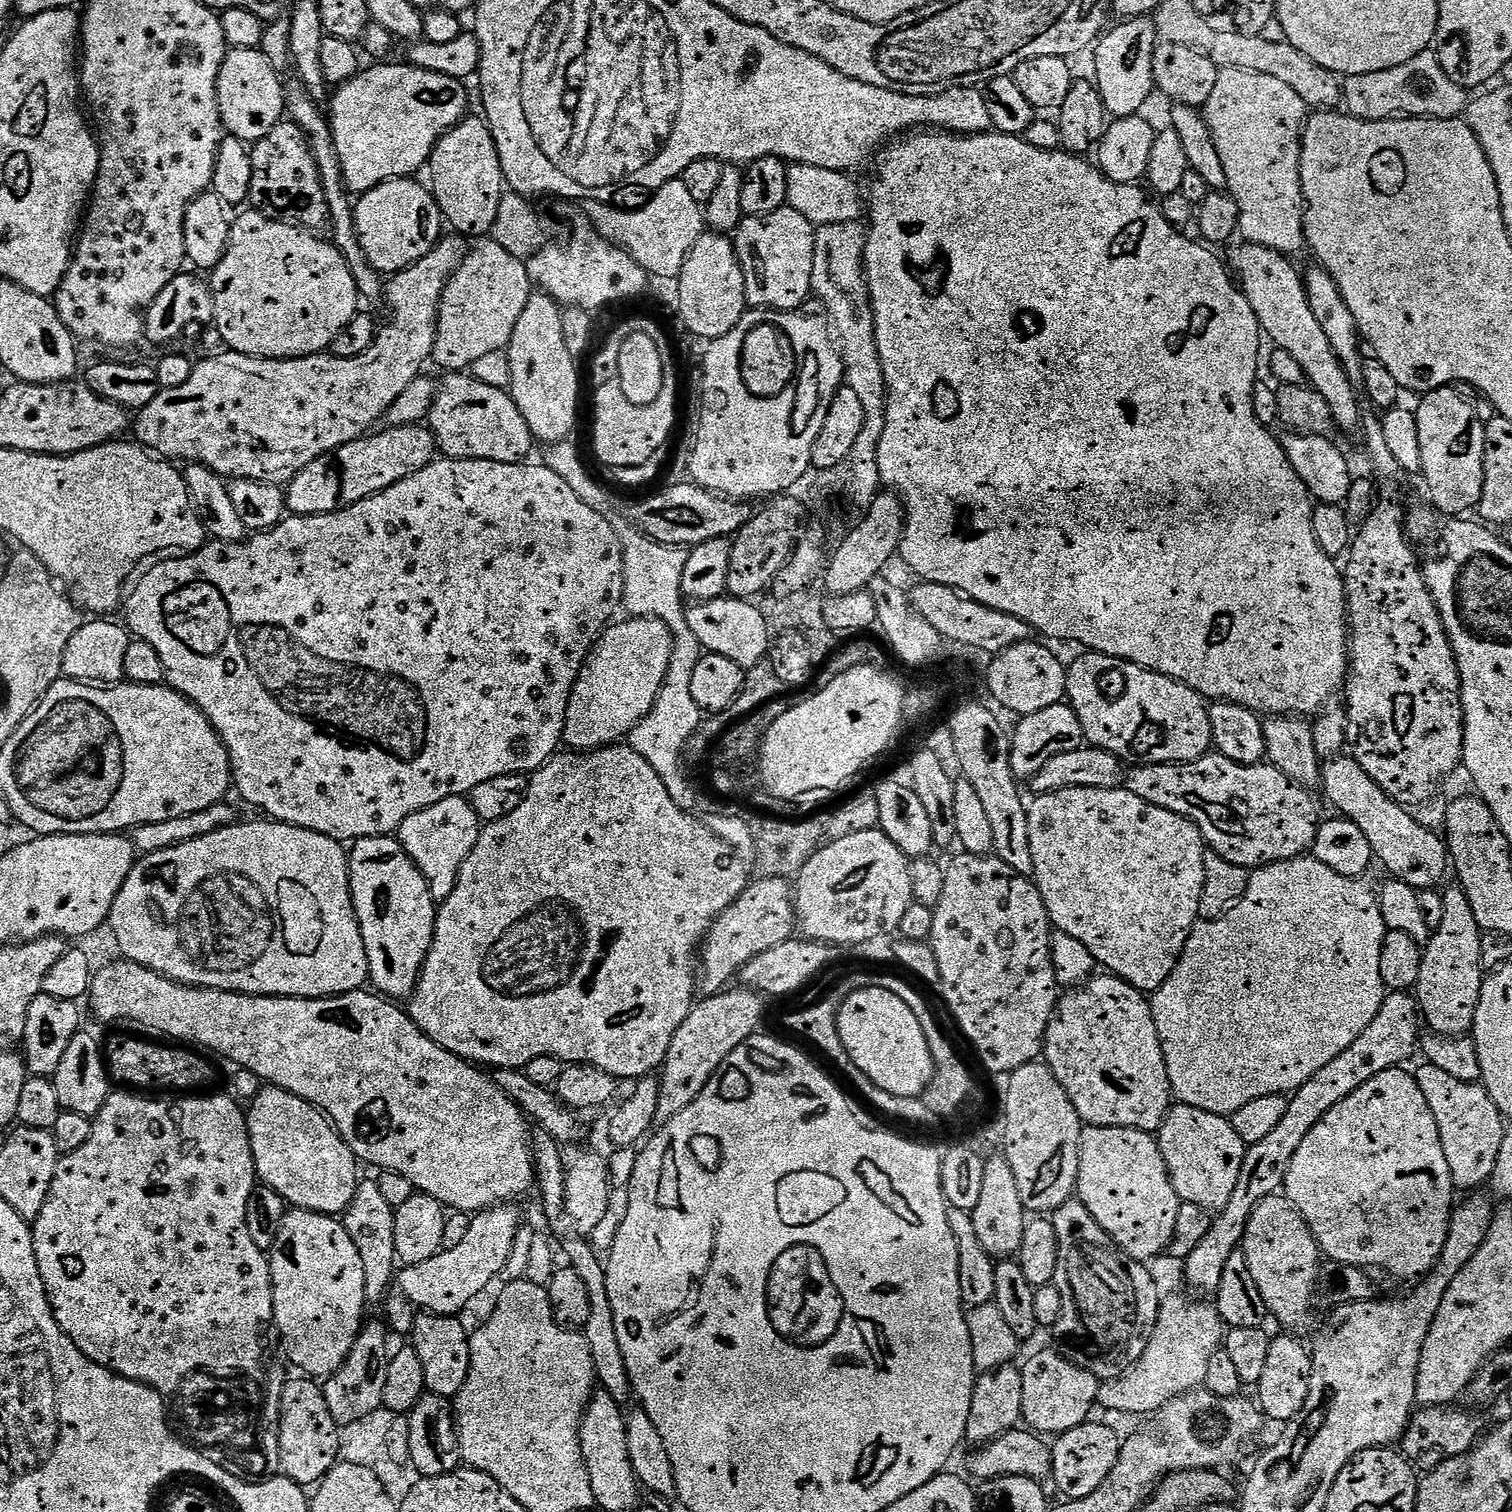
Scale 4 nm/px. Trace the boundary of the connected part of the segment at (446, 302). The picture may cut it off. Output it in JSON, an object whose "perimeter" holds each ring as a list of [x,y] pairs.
{"perimeter":[[[488,238],[471,249],[458,266],[456,273],[448,280],[442,298],[438,302],[440,313],[434,316],[436,341],[432,347],[431,363],[444,368],[445,373],[463,372],[471,369],[478,358],[485,354],[505,351],[514,334],[514,326],[518,326],[518,317],[526,310],[526,302],[534,295],[534,285],[528,277],[528,265],[519,260],[510,250],[502,250],[496,241]]]}

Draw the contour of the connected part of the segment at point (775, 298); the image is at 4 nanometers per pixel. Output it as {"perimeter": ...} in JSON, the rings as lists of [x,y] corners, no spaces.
{"perimeter":[[[789,206],[765,216],[745,216],[740,221],[734,243],[744,271],[744,299],[749,309],[795,312],[805,307],[803,304],[812,296],[816,229],[798,210]]]}

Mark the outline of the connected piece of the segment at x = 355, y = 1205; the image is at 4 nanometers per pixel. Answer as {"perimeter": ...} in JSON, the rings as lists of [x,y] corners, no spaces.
{"perimeter":[[[361,1179],[356,1185],[356,1193],[342,1215],[346,1234],[358,1249],[362,1257],[362,1274],[364,1275],[364,1294],[369,1301],[379,1301],[387,1297],[398,1276],[398,1261],[394,1250],[394,1218],[396,1209],[386,1203],[384,1195],[378,1191],[375,1179]]]}

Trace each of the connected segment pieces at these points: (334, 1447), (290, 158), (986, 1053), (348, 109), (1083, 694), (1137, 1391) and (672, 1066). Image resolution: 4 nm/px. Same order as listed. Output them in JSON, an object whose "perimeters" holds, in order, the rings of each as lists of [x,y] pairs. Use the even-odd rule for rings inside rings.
{"perimeters":[[[[289,1379],[280,1395],[280,1466],[279,1471],[289,1480],[301,1486],[319,1485],[329,1470],[340,1460],[339,1438],[341,1429],[330,1414],[330,1406],[326,1406],[323,1387],[315,1379]]],[[[285,118],[266,134],[266,138],[251,145],[252,173],[250,174],[251,207],[266,218],[280,220],[307,228],[313,234],[320,234],[331,225],[332,216],[326,206],[326,194],[322,190],[322,178],[314,162],[314,154],[308,145],[306,134]]],[[[994,854],[959,855],[947,861],[942,898],[938,898],[932,909],[934,930],[930,943],[934,958],[938,958],[938,991],[944,995],[965,1038],[976,1047],[981,1062],[992,1074],[1011,1074],[1041,1059],[1044,1035],[1056,1012],[1058,985],[1052,961],[1054,929],[1042,902],[1042,894],[1029,877],[1018,874],[1018,870],[1010,870],[1010,866]]],[[[376,62],[371,66],[365,67],[356,73],[352,80],[347,80],[345,84],[339,85],[335,89],[332,100],[332,112],[330,111],[330,123],[332,125],[332,133],[334,134],[334,146],[338,150],[338,158],[342,162],[342,170],[344,171],[344,185],[347,186],[349,193],[363,194],[374,190],[374,186],[378,186],[387,180],[403,180],[412,178],[417,175],[416,171],[423,169],[427,165],[428,160],[432,157],[432,152],[436,149],[436,144],[443,136],[449,132],[455,124],[459,124],[461,120],[469,115],[468,112],[468,87],[469,85],[463,80],[455,80],[454,78],[446,78],[446,74],[434,74],[430,70],[422,70],[407,62]]],[[[1091,650],[1081,653],[1073,664],[1067,665],[1066,700],[1082,726],[1085,741],[1091,747],[1113,752],[1121,758],[1137,756],[1137,761],[1150,764],[1192,764],[1209,755],[1213,743],[1209,705],[1205,697],[1182,682],[1151,672],[1149,668],[1131,664],[1129,660],[1119,660]]],[[[1172,1296],[1160,1306],[1160,1321],[1156,1323],[1150,1346],[1139,1362],[1116,1380],[1101,1383],[1097,1405],[1108,1412],[1125,1412],[1128,1416],[1155,1414],[1174,1398],[1195,1392],[1206,1378],[1210,1358],[1221,1351],[1226,1325],[1208,1302],[1191,1304],[1184,1296]]],[[[743,986],[704,996],[693,1007],[692,1013],[678,1026],[674,1042],[666,1054],[659,1073],[660,1093],[658,1094],[658,1114],[656,1124],[670,1122],[674,1114],[682,1114],[706,1086],[709,1078],[722,1066],[722,1062],[743,1040],[748,1040],[757,1031],[760,1019],[764,1016],[764,1004],[760,993]]]]}

